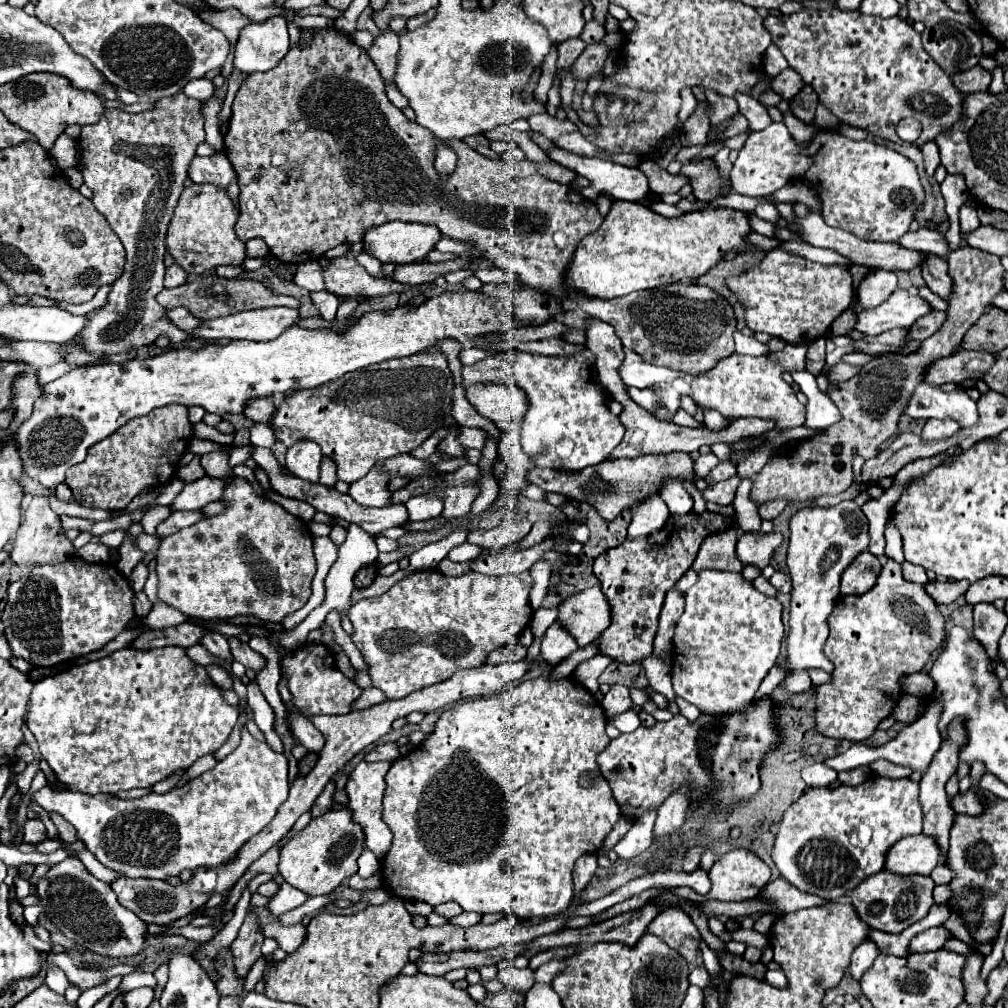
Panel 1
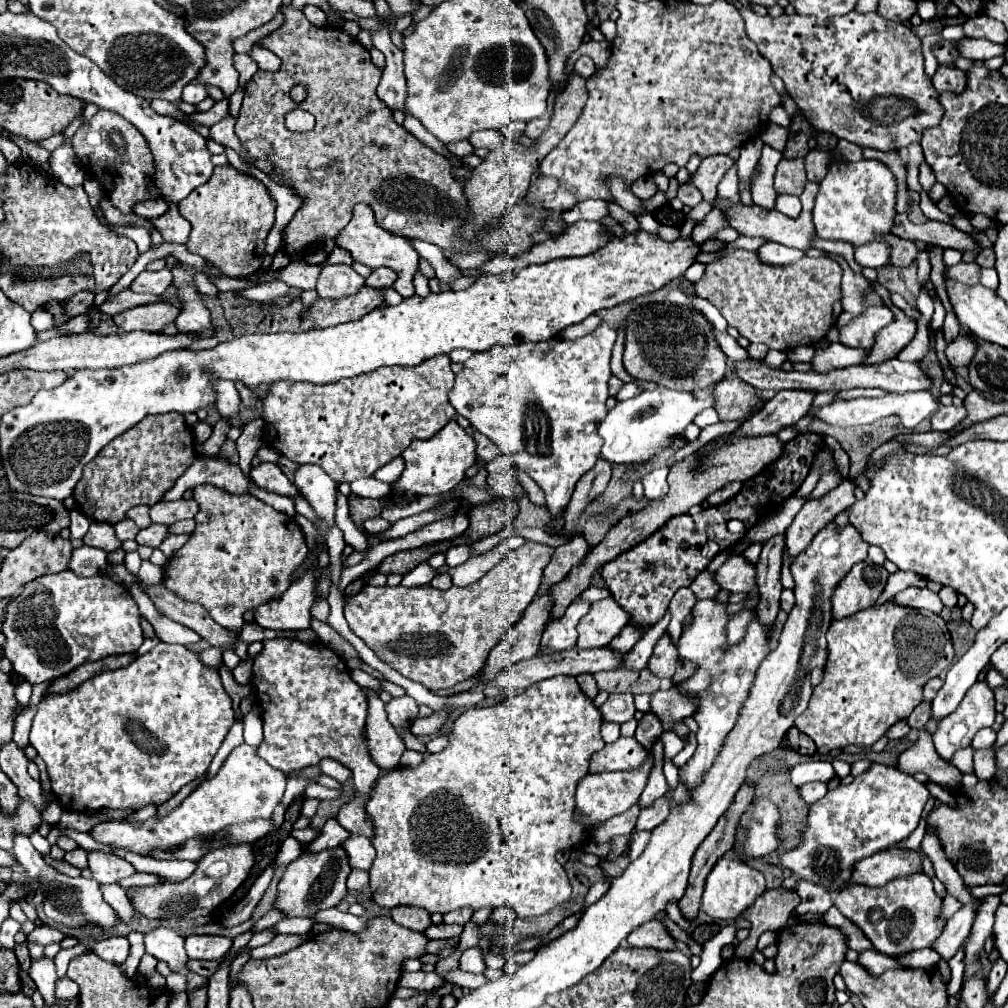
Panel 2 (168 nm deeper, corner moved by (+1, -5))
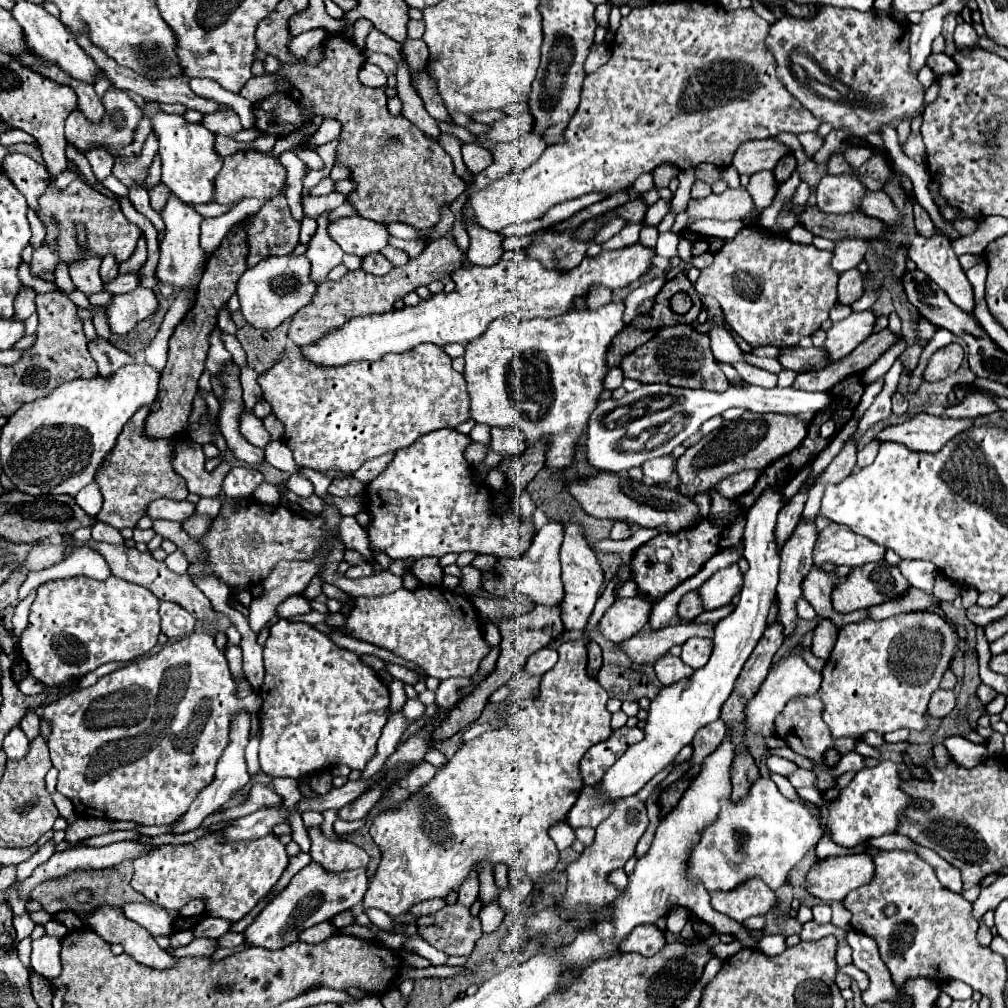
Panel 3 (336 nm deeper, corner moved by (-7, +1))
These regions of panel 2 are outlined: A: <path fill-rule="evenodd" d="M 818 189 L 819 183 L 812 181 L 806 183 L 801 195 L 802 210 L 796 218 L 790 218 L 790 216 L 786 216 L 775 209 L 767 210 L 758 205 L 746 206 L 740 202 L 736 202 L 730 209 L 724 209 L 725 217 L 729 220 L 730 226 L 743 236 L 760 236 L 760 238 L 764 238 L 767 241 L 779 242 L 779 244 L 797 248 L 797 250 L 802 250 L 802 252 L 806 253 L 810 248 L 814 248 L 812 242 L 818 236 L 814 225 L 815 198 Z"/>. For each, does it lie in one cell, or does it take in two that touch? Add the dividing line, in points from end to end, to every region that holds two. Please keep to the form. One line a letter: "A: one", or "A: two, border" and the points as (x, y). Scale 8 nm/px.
A: one

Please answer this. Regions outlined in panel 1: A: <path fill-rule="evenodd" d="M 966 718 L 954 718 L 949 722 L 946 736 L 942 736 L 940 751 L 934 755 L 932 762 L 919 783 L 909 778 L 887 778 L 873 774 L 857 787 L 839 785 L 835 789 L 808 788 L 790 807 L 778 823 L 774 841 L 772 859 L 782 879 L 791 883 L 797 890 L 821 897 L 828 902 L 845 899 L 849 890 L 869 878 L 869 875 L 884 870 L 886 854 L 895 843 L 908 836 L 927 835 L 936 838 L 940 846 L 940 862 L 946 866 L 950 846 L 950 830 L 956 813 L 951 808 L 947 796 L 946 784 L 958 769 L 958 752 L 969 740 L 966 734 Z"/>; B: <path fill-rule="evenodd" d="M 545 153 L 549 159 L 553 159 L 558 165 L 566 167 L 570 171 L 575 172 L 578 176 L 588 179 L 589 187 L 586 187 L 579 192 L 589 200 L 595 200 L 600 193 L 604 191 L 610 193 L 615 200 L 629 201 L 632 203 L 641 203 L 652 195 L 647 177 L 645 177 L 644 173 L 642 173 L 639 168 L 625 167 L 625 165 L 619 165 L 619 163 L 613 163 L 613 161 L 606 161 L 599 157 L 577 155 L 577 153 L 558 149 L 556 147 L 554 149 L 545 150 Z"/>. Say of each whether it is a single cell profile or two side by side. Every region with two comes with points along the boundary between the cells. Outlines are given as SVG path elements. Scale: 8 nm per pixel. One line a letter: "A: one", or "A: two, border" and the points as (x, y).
A: two, border (919, 783), (917, 798), (922, 813), (922, 832)
B: one

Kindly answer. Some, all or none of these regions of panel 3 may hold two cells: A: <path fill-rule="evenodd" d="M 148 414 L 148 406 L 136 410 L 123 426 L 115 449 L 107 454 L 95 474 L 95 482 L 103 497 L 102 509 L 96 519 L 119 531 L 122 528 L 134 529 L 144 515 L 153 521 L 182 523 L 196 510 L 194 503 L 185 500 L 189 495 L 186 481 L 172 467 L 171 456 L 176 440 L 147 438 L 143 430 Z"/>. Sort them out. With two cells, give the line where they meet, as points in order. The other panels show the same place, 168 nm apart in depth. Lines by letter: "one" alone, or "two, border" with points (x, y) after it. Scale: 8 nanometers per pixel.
A: two, border (184, 499), (176, 500), (164, 497), (154, 499), (147, 505), (144, 510), (145, 514)

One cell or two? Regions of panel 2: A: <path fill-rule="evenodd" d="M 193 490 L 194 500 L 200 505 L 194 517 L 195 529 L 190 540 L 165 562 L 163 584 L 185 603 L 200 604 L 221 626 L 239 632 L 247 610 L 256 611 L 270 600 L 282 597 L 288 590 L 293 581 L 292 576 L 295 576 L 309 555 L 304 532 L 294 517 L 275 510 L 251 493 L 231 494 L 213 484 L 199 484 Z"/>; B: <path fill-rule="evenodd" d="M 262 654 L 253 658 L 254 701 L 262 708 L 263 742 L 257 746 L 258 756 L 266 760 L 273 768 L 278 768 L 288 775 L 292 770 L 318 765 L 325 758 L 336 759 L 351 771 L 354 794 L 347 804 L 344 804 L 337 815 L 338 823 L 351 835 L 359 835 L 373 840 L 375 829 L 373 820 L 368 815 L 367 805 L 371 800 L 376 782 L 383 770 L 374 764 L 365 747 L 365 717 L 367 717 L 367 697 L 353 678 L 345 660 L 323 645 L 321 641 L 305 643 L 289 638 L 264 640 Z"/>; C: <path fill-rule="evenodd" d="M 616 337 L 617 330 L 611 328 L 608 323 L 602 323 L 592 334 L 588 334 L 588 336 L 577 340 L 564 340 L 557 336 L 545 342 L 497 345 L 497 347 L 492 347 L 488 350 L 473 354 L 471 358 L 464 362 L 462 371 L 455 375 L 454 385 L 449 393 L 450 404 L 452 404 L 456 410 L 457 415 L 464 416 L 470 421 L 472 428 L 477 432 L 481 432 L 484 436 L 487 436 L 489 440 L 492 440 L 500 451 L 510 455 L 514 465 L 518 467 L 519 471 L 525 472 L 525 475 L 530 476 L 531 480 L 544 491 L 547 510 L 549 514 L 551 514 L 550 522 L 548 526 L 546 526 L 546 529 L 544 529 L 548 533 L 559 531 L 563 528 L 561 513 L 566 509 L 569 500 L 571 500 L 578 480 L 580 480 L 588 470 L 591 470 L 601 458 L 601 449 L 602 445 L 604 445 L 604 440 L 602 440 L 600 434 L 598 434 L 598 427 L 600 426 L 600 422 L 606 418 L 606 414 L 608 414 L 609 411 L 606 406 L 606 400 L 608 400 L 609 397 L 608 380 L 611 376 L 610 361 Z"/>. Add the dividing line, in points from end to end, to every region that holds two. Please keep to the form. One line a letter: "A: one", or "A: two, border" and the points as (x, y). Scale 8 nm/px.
A: one
B: one
C: one

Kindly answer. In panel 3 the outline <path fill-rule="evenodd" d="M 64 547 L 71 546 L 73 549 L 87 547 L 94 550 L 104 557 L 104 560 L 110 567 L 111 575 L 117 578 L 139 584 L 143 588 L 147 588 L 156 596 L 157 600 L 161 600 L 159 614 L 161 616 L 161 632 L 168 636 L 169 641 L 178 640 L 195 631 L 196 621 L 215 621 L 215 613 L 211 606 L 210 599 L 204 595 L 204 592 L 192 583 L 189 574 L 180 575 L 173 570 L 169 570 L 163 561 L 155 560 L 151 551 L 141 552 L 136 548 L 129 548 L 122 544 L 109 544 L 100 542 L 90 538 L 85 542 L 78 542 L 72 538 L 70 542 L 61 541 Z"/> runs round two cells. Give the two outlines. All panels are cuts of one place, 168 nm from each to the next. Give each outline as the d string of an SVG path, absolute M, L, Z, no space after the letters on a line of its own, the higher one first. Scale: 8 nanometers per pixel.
M72 538L70 542L61 541L61 545L64 547L71 546L73 549L87 547L88 549L94 550L104 557L104 560L108 563L108 567L110 567L111 575L147 588L156 596L157 600L176 602L177 605L187 610L189 614L192 614L192 617L196 618L197 621L215 621L215 613L210 599L192 583L189 574L180 575L177 572L173 572L173 570L169 570L163 561L159 562L159 560L155 560L152 557L151 551L141 552L136 550L135 547L129 548L125 546L124 543L109 544L94 540L93 538L85 542L78 542L78 540Z
M161 601L161 632L168 636L169 641L178 640L195 631L196 618L176 602Z

